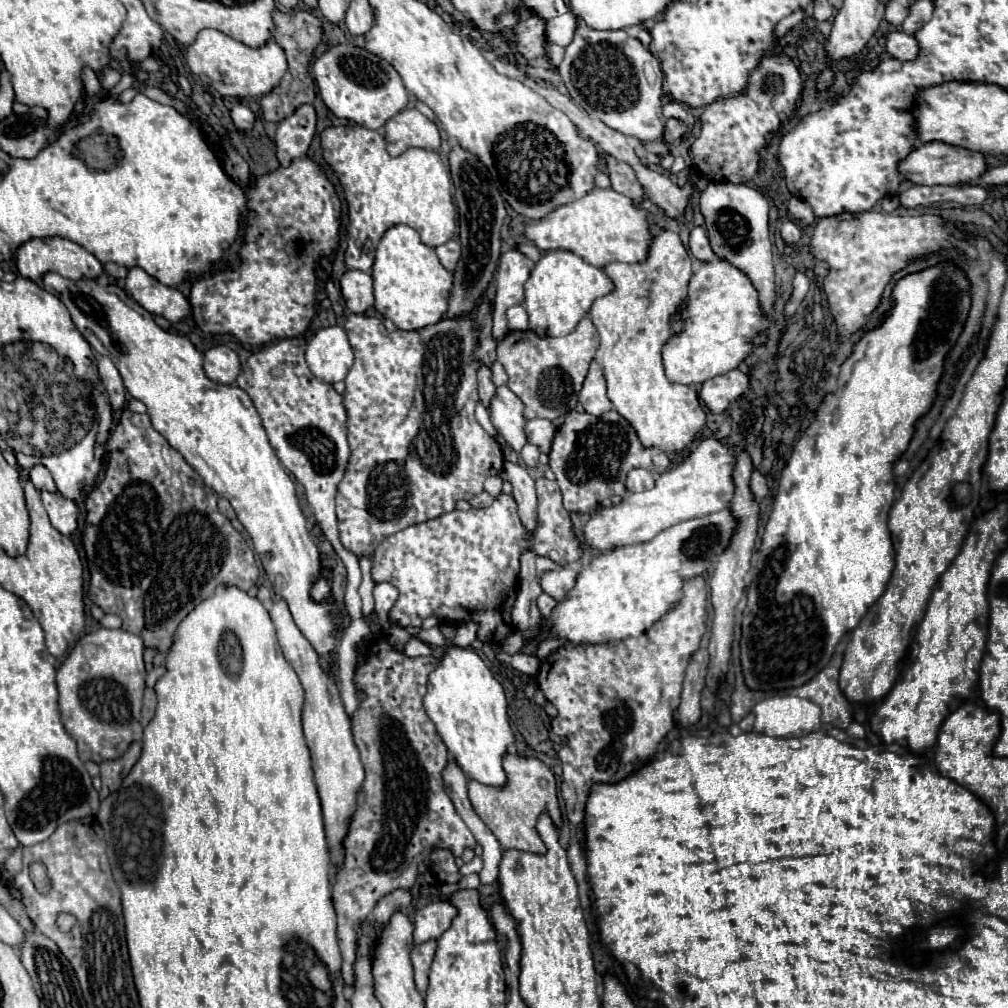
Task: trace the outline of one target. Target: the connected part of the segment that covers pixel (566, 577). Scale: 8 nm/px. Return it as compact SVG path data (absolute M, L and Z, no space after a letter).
M558 567L554 571L546 571L540 577L540 587L544 593L554 597L556 601L564 599L564 595L572 589L572 583L576 583L576 571L572 567Z

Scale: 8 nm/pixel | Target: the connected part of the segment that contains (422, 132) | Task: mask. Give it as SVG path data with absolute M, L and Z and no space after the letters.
M404 109L384 125L386 151L396 157L410 147L438 149L440 133L436 123L428 121L418 109Z

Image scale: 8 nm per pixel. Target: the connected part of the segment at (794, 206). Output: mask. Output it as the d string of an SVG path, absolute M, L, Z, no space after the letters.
M792 196L788 201L787 206L788 212L794 219L796 219L796 221L802 221L802 223L806 223L806 225L814 223L816 215L814 215L812 207L810 207L810 205L808 205L804 199Z

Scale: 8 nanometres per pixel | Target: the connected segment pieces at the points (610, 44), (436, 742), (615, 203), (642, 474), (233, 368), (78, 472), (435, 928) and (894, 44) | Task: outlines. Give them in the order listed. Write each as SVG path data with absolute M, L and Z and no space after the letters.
M578 23L576 35L572 43L566 47L564 59L558 65L558 71L574 103L580 105L588 115L596 115L608 127L646 143L646 141L662 139L664 123L666 123L662 115L662 103L660 103L662 71L658 65L660 65L658 59L638 39L628 37L626 31L592 31L584 27L584 23Z
M378 635L370 645L368 663L356 669L354 683L358 689L366 691L366 701L360 703L358 711L354 713L354 743L360 751L362 765L366 769L366 779L362 791L358 795L358 809L350 821L348 837L344 839L344 865L340 867L338 875L334 877L332 901L338 915L338 943L342 953L342 977L346 987L354 987L354 963L358 957L358 937L362 921L372 913L374 905L380 897L392 893L396 887L394 881L408 869L408 865L434 849L450 849L456 857L462 855L466 847L476 847L472 831L468 831L466 823L456 815L452 801L444 791L444 783L440 779L440 771L444 763L448 763L446 745L442 743L434 723L428 719L422 707L422 695L426 693L428 673L436 669L436 657L418 657L410 659L398 651L394 651L386 637Z
M594 187L582 199L556 207L542 219L528 221L524 225L524 237L540 251L572 251L594 267L604 267L612 261L640 263L648 255L650 219L644 207L636 207L626 195L612 189Z
M632 469L626 477L626 489L630 493L646 491L646 489L652 489L652 487L654 487L654 475L646 469Z
M212 347L204 353L206 375L220 385L232 385L240 373L240 359L230 347Z
M94 429L90 431L76 447L60 453L36 458L36 463L42 463L54 477L58 491L68 497L76 499L82 489L94 485L100 469L102 469L102 455L104 455L104 435Z
M444 899L428 903L426 907L418 909L414 913L414 945L438 939L450 927L454 917L456 909Z
M896 31L896 33L888 33L888 53L894 57L894 59L900 59L900 61L914 61L918 57L918 41L910 35L904 35L902 31Z

